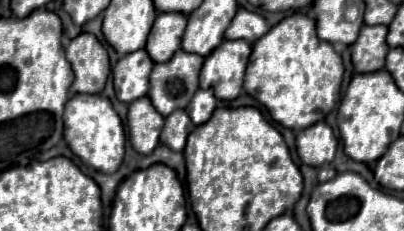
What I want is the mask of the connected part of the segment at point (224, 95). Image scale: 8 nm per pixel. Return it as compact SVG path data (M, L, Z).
M223 41L211 55L205 57L201 89L213 89L215 97L221 101L237 99L242 93L249 55L251 45L247 41Z

